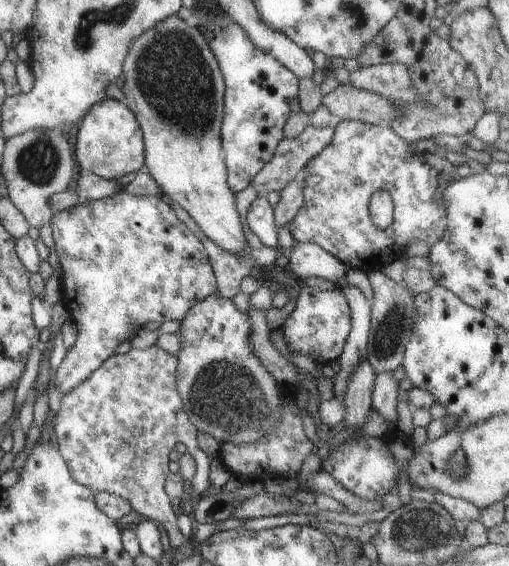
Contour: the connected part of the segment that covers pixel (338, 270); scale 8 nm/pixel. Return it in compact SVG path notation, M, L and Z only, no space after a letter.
M296 241L287 258L289 259L287 266L304 280L309 277L319 277L339 284L349 270L344 262L312 242Z

